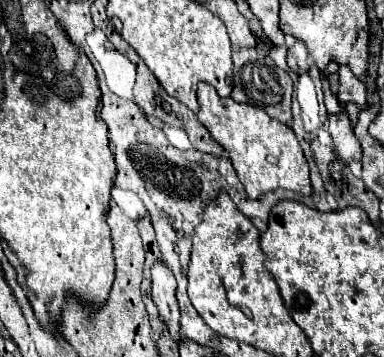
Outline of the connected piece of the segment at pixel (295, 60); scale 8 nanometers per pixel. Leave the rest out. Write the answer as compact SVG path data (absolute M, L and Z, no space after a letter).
M297 41L293 49L287 51L287 65L289 69L295 73L295 75L301 75L301 73L307 73L309 71L309 63L307 63L307 47Z

